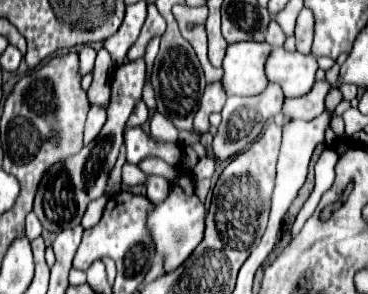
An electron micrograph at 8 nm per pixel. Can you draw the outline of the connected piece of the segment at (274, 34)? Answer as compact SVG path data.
M273 20L273 22L269 24L269 28L267 28L267 42L269 42L271 46L283 46L285 40L287 40L285 32L283 32L281 26Z

